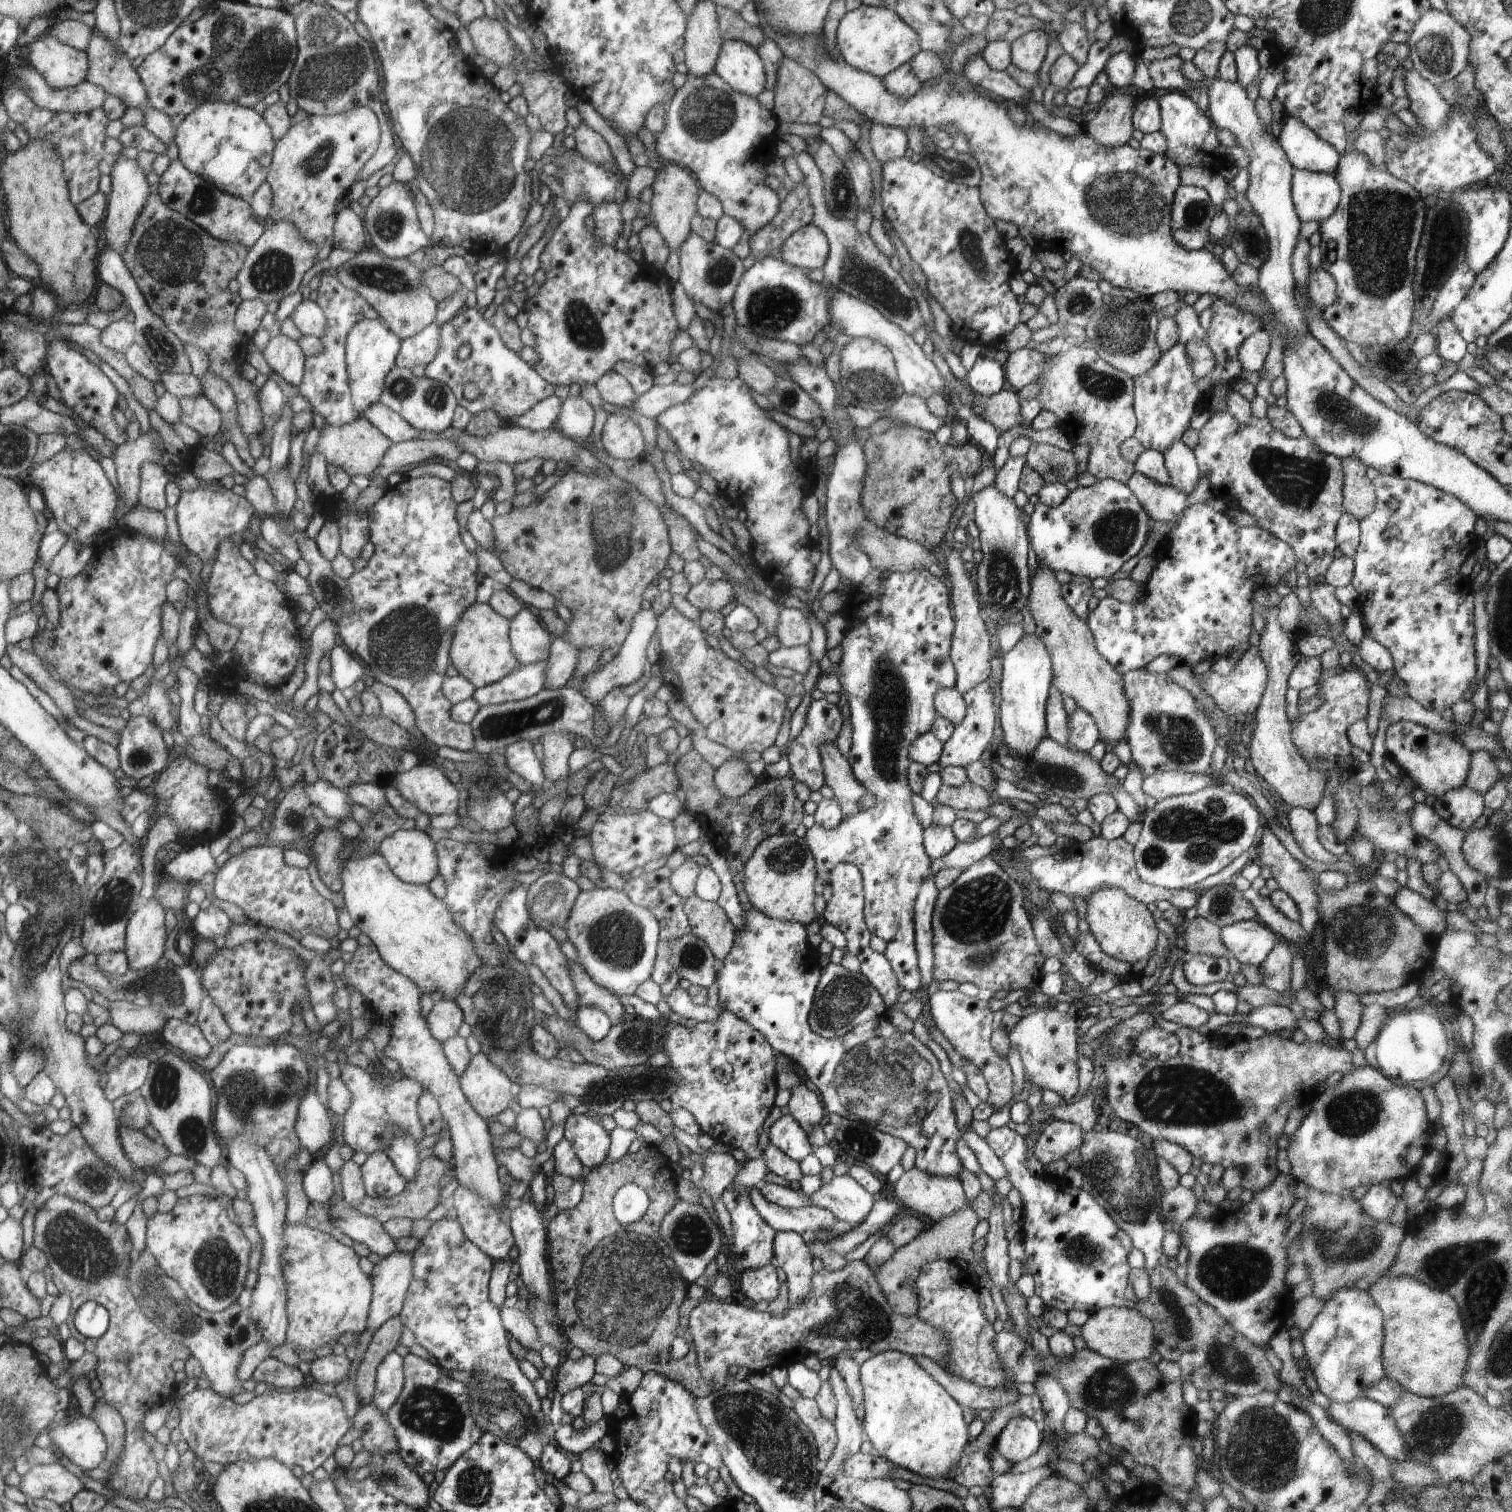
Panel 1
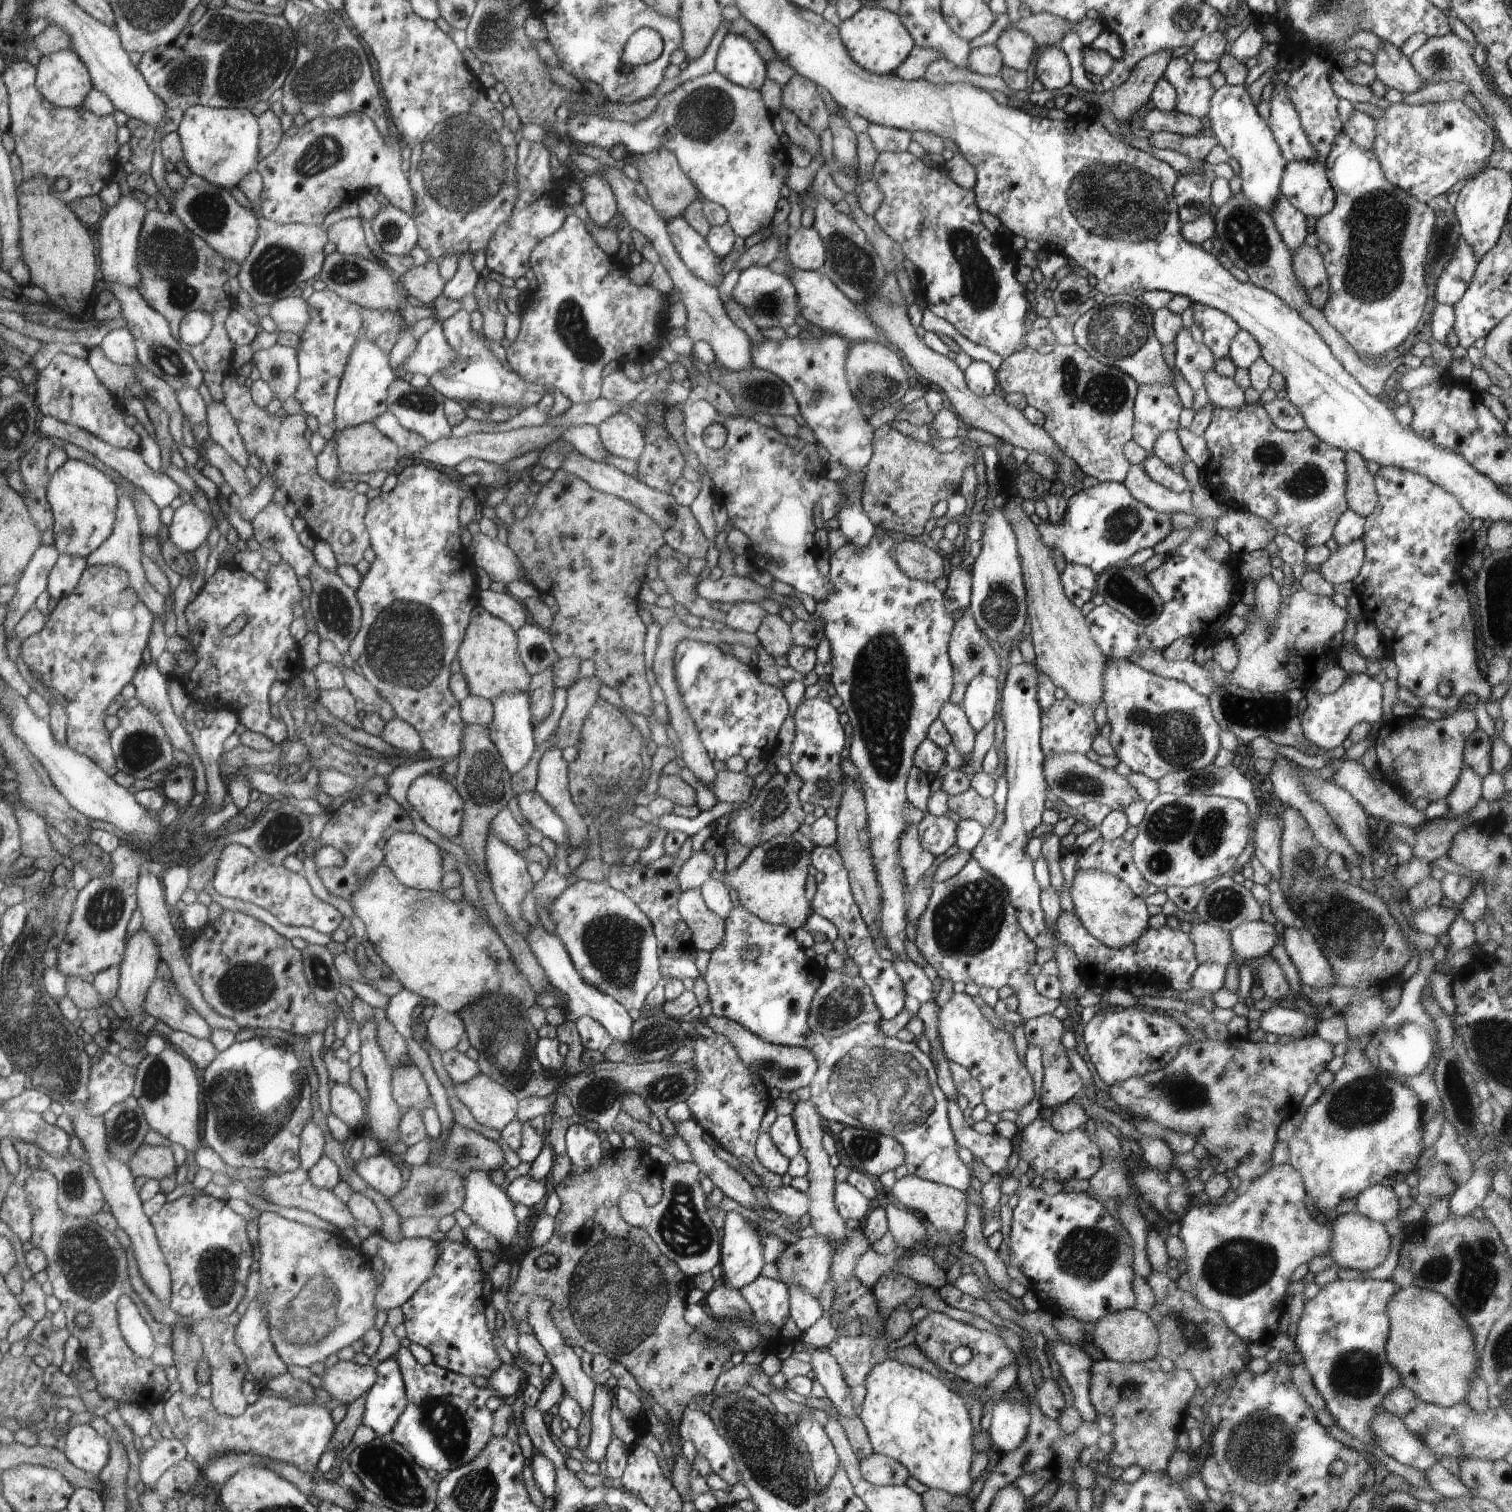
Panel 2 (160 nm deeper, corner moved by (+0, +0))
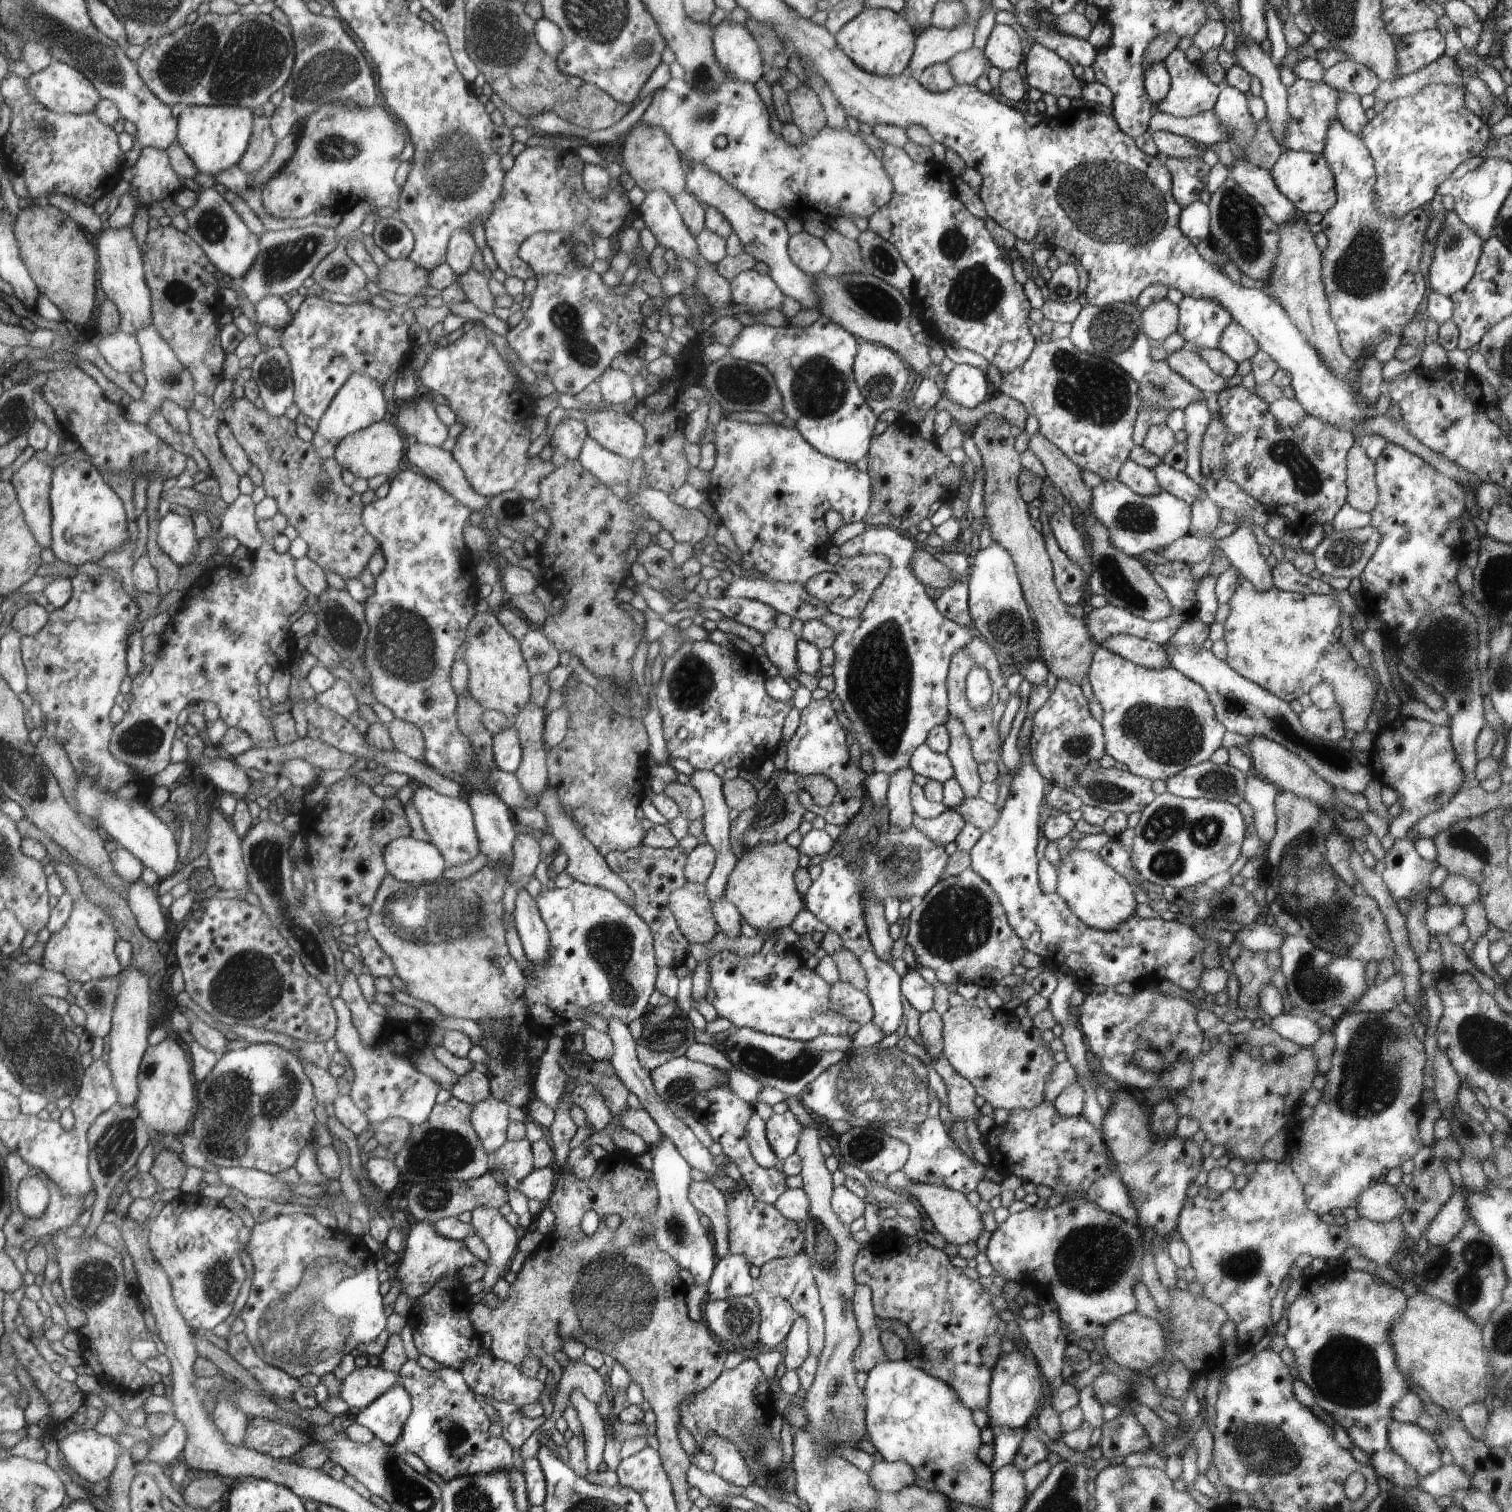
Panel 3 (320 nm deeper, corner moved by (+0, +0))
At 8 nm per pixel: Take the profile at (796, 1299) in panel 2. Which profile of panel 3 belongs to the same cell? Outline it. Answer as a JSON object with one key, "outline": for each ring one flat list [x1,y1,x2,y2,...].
{"outline":[[798,1317,787,1337,782,1342,784,1366,787,1370,796,1370,802,1366,804,1360,810,1353,810,1335,808,1334,808,1323,805,1317]]}

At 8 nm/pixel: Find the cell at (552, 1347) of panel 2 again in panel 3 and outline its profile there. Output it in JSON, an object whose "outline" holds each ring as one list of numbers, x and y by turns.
{"outline":[[574,1390,569,1397,571,1406,578,1413,582,1436,586,1445,586,1462,589,1472,598,1471,602,1464,607,1441,607,1426,597,1412,597,1406,588,1400,579,1390]]}

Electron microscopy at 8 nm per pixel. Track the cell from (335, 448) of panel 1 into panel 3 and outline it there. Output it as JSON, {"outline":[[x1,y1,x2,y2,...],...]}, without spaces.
{"outline":[[382,419,343,438,335,448,334,457,339,465,343,466,344,470,350,470,356,479,371,479,372,476,387,476,394,472,400,466,404,452,406,440,402,436,402,431,392,422]]}

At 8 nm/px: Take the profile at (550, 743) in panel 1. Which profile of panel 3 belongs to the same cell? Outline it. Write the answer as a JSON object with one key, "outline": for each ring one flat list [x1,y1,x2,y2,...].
{"outline":[[550,786,540,795,538,806,546,817,551,835,558,840,560,846,562,846,563,853,568,857,565,871,571,874,576,881,603,887,604,890,616,893,635,910,635,896,633,890,608,866,606,859,586,838,582,829,579,829,577,824,570,817,565,815,557,794]]}

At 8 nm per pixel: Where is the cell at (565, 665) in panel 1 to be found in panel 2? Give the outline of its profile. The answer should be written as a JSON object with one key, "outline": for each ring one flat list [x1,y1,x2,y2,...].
{"outline":[[550,669,543,673,532,676,528,696,531,701,531,721,536,729,540,729,540,724,550,716,552,712,552,699,554,692,553,674]]}

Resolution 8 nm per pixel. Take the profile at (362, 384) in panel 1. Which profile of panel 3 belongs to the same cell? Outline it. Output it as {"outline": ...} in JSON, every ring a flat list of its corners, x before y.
{"outline":[[355,374,344,384,343,388,339,390,338,396,332,400,330,408,318,421,318,428,313,432,311,441,315,443,316,450,321,457,330,458,334,456,335,448,343,438,389,415,382,389,383,387,368,375]]}

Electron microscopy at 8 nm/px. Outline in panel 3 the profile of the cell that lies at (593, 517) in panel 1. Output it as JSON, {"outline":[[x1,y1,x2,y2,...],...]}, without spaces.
{"outline":[[579,458,568,460,564,466,554,469,554,472,541,478,539,490,541,505,552,523,536,552,537,562,542,568,540,584,550,590,554,597,562,597,566,602,560,614,548,615,541,629,559,652,566,651,572,656,578,656,581,663,596,678,614,677,616,685,627,685,634,679,631,660,642,638,642,628,628,628,628,624,634,620,630,618,630,612,624,612,618,606,616,592,626,579,624,558,630,542,634,542,639,528,644,528,652,536,657,535,662,529,660,523,654,519,646,520,637,508,630,510,625,500,614,496,612,489,585,468]]}

